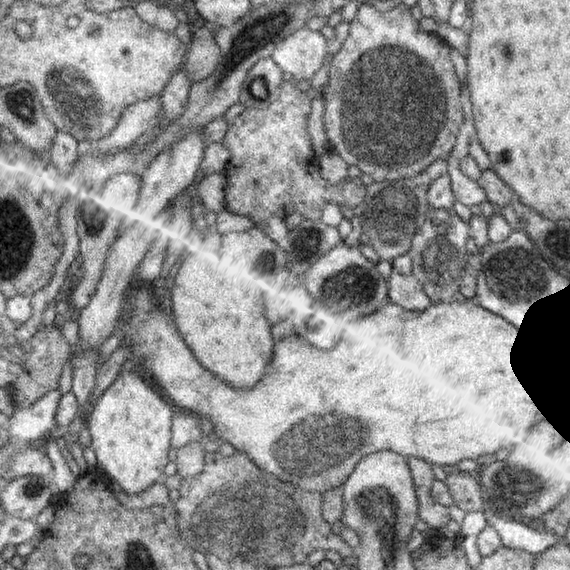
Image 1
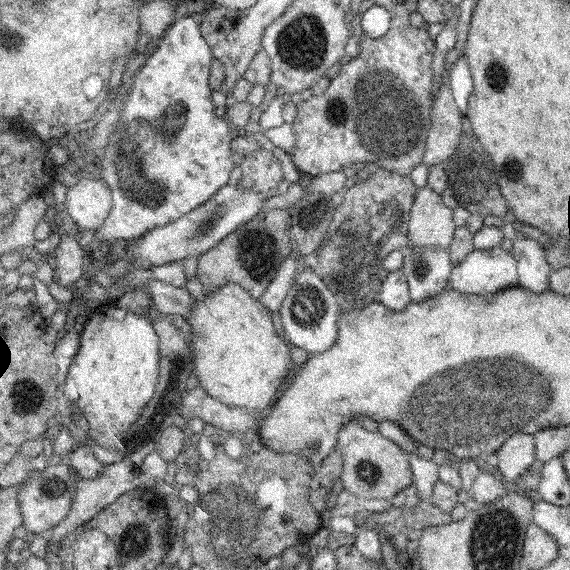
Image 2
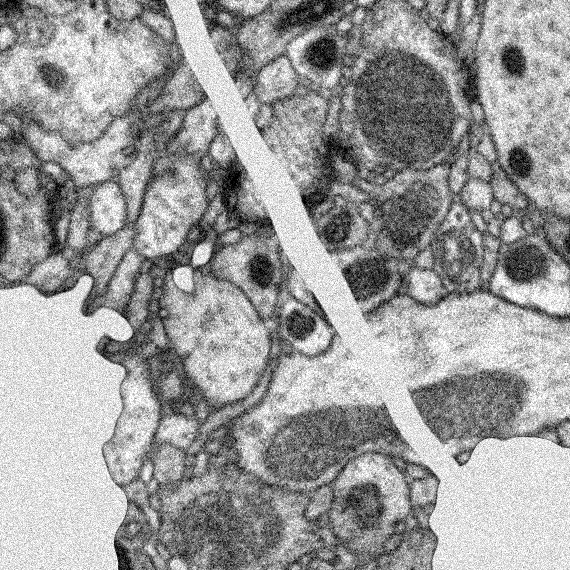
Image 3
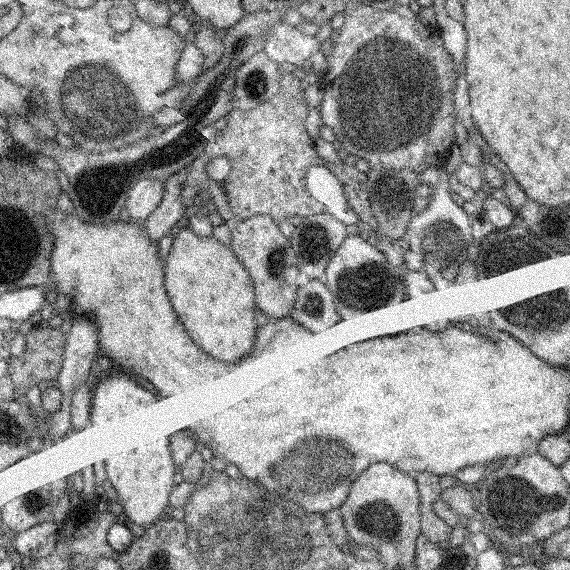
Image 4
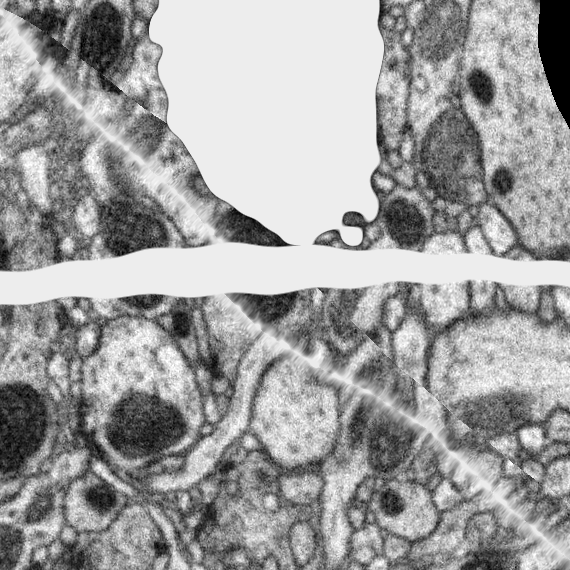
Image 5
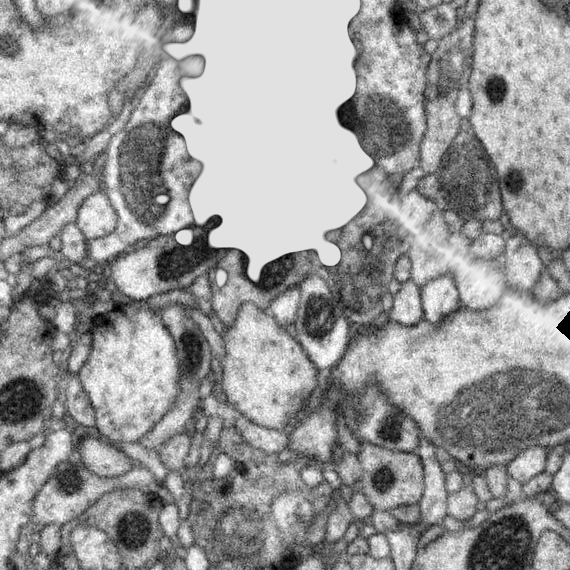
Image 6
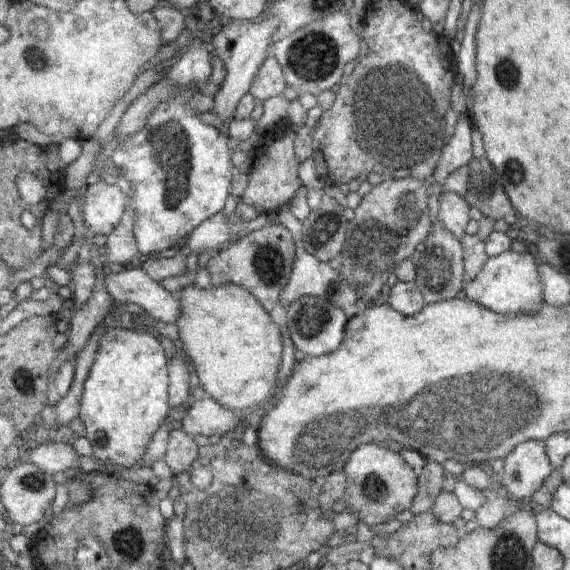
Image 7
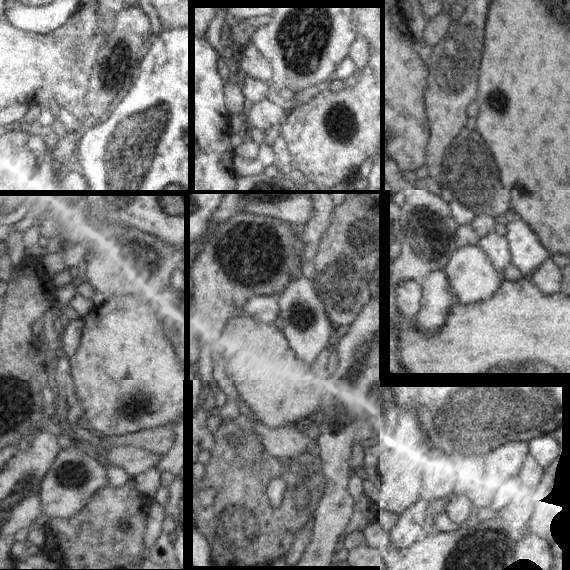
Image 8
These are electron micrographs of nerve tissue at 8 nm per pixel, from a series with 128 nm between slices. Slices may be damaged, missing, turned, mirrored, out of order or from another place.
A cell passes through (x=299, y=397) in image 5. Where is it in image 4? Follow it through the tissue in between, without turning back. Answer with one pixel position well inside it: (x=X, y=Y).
(x=213, y=292)

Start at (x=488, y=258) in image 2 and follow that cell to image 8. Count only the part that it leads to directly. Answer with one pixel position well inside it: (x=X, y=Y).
(x=472, y=278)

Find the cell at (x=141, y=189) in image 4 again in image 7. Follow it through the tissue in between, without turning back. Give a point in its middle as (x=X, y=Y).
(x=102, y=207)

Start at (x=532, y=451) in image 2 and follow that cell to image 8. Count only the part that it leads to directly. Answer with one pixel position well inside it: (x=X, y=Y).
(x=506, y=461)

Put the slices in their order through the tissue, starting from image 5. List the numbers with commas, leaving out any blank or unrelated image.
5, 8, 6, 2, 7, 3, 1, 4

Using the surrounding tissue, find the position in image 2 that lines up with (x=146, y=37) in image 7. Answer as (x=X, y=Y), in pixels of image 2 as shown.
(x=139, y=29)

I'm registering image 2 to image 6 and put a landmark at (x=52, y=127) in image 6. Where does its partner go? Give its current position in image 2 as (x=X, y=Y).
(x=38, y=115)

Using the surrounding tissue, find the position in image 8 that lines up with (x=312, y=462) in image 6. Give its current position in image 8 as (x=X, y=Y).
(x=312, y=456)

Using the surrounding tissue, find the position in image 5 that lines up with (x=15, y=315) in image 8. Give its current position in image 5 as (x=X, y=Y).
(x=31, y=332)

